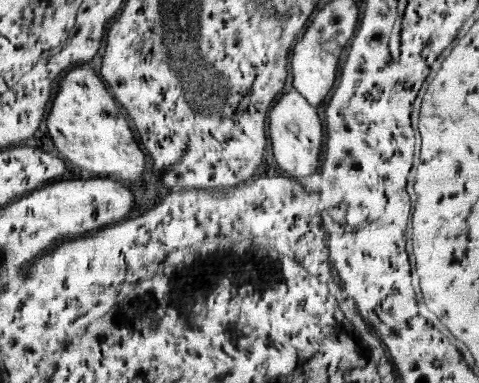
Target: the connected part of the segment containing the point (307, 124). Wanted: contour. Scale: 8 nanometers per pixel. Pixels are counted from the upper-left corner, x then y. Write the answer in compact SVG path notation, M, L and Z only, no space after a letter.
M291 90L278 100L278 108L270 112L270 136L274 136L274 158L282 170L292 176L310 176L320 164L320 152L324 130L317 107L312 106L303 96Z

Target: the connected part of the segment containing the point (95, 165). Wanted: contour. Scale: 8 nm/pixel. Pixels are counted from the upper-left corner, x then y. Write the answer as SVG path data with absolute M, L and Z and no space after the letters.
M74 68L62 76L62 84L58 84L50 112L52 116L48 114L46 118L50 138L54 138L56 148L68 162L82 170L104 174L106 178L134 180L142 176L146 154L136 144L128 120L124 114L120 114L122 110L116 106L104 82L94 74L92 68Z

